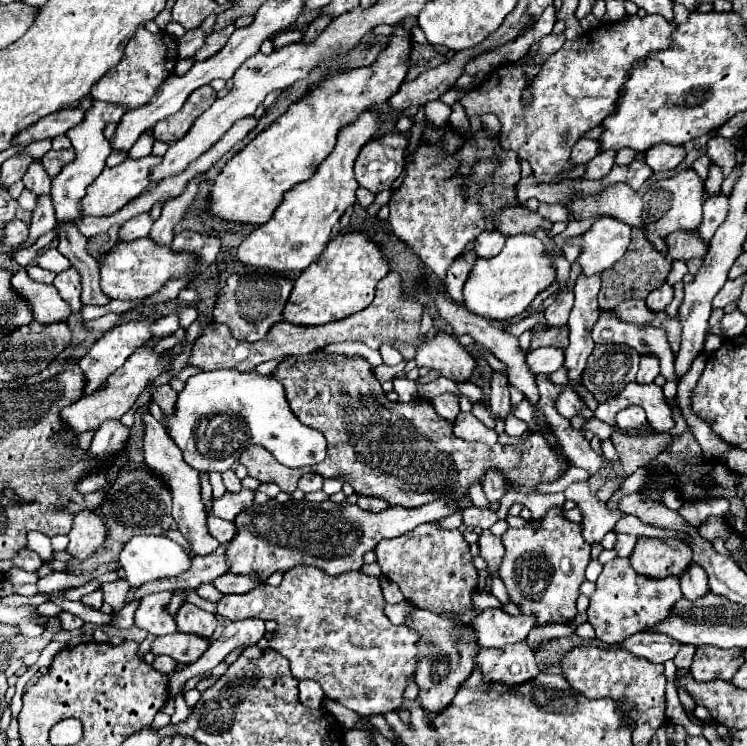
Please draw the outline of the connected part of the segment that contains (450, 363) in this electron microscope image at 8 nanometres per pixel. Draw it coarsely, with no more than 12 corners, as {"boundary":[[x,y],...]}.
{"boundary":[[451,334],[415,344],[417,366],[469,380],[475,360]]}

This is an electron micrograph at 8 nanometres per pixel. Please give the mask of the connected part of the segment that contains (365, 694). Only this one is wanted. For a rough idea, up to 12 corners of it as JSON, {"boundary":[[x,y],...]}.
{"boundary":[[295,566],[223,596],[275,620],[297,680],[357,714],[403,702],[417,632],[379,578]]}

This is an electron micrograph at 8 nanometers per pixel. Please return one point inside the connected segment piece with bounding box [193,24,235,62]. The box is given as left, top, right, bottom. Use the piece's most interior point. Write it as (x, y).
(216, 41)

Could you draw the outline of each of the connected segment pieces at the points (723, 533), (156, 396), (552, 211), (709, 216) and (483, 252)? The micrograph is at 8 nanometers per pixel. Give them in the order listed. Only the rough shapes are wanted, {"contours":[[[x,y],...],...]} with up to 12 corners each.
{"contours":[[[711,516],[699,528],[703,540],[727,540],[729,532],[721,518]],[[169,384],[155,386],[153,400],[165,414],[175,406],[175,392]],[[539,204],[537,210],[549,222],[567,222],[561,204]],[[709,196],[703,206],[701,238],[711,240],[727,216],[729,196]],[[499,230],[477,236],[477,256],[491,258],[505,244]]]}

